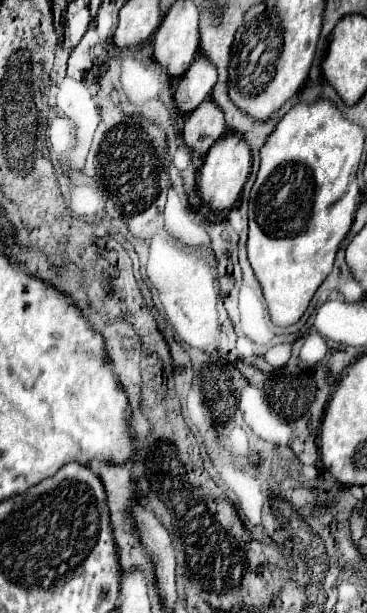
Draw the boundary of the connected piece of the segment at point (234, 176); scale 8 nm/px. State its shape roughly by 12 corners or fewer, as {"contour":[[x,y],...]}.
{"contour":[[226,134],[206,154],[198,192],[232,208],[252,168],[250,148]]}

